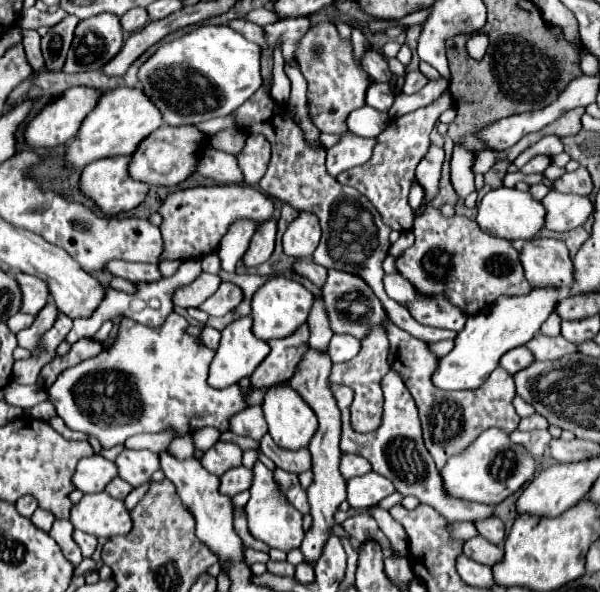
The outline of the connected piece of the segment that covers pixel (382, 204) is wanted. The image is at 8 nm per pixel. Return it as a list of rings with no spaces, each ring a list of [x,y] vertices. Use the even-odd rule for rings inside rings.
[[[441,95],[439,99],[435,99],[433,103],[429,103],[423,109],[417,109],[403,117],[391,119],[387,123],[385,131],[375,137],[377,145],[373,147],[371,159],[365,165],[351,167],[337,175],[337,181],[341,185],[355,187],[361,195],[365,195],[379,211],[383,223],[395,231],[409,231],[413,227],[415,213],[411,211],[411,207],[407,203],[407,195],[409,195],[411,183],[415,181],[415,167],[429,151],[431,129],[435,127],[439,115],[449,107],[453,107],[453,99],[449,95]]]

